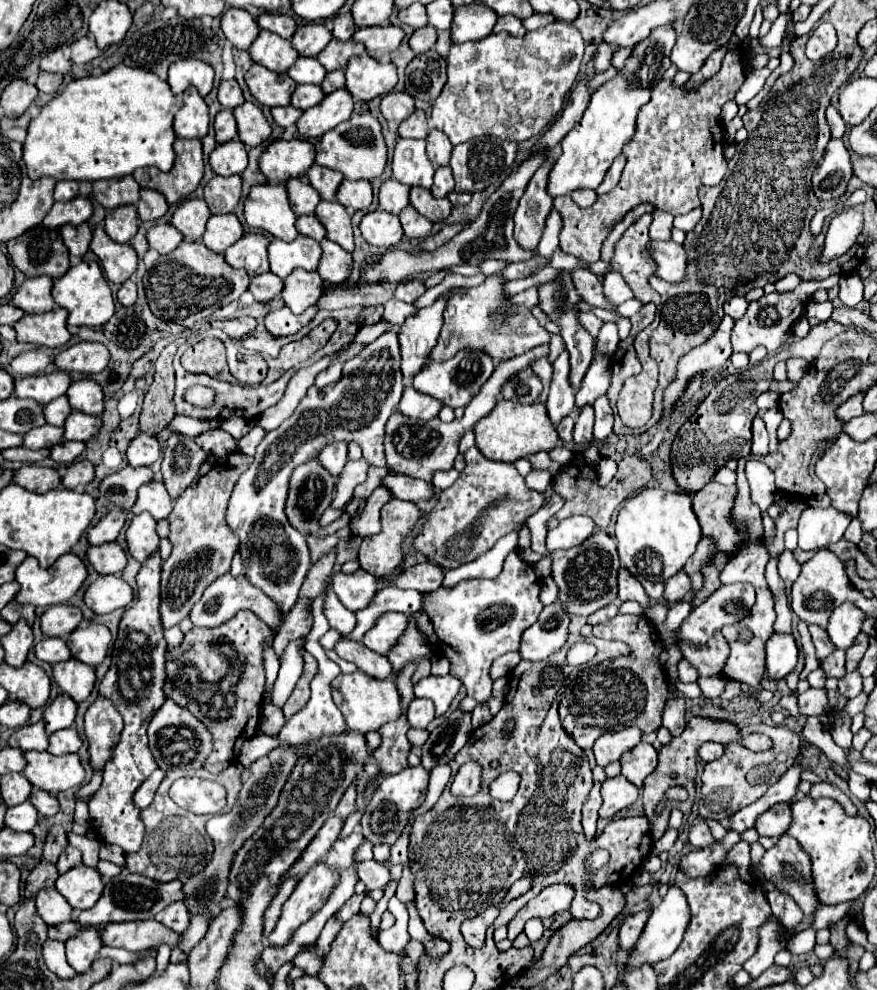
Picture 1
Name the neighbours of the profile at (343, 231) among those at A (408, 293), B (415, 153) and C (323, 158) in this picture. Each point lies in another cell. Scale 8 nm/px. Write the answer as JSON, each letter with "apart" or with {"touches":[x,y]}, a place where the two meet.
{"A":"apart","B":"apart","C":"apart"}

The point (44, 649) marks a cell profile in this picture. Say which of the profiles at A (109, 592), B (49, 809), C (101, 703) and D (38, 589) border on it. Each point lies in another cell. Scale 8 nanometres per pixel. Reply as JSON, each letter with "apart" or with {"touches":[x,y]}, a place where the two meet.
{"A":"apart","B":"apart","C":"apart","D":"apart"}

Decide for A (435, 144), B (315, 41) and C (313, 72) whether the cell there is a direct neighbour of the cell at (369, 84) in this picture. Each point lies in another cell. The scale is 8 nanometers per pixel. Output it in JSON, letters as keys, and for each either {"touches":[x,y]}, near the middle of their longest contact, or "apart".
{"A":"apart","B":"apart","C":"apart"}

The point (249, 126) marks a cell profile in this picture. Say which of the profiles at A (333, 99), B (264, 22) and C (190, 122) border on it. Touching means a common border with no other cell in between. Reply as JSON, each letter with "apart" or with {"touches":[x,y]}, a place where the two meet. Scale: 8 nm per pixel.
{"A":"apart","B":"apart","C":"apart"}

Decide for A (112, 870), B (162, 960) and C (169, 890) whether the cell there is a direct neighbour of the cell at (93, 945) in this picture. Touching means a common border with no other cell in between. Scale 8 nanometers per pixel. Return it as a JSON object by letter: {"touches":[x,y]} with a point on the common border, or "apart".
{"A":"apart","B":"apart","C":{"touches":[91,925]}}

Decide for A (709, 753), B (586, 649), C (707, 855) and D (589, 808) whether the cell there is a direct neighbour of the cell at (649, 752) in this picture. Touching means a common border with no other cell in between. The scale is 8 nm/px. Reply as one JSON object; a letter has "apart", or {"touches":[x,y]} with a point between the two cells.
{"A":"apart","B":"apart","C":"apart","D":"apart"}

